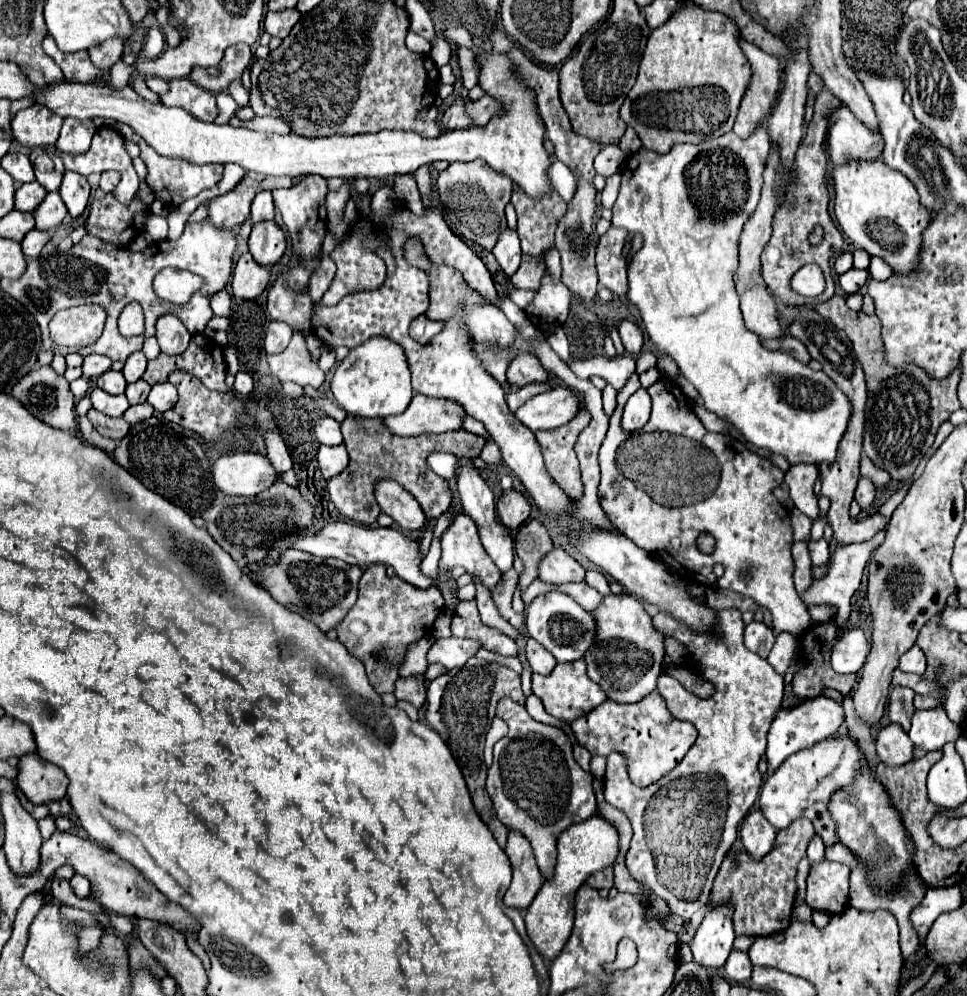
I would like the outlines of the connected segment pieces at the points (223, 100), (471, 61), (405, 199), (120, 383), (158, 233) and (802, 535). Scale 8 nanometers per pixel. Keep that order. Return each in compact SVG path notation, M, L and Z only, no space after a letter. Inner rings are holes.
M221 94L219 96L219 114L217 114L217 124L227 124L231 116L235 116L235 110L239 106L235 104L235 100L229 94Z
M459 46L457 48L457 60L459 60L459 68L461 68L461 80L463 80L463 86L467 90L471 90L475 84L477 84L477 64L475 64L475 54L465 48L465 46Z
M403 174L396 177L393 185L397 200L409 208L417 217L423 217L425 207L421 200L416 181L410 174Z
M107 370L105 374L101 374L97 378L97 386L101 390L105 390L107 394L123 394L125 392L125 378L123 378L123 372L115 372L115 370Z
M151 214L151 216L147 218L145 230L151 234L151 238L153 238L155 242L165 240L165 238L167 238L167 220L161 218L161 216L153 216L153 214Z
M791 508L791 526L793 526L794 541L810 540L811 519L797 508Z

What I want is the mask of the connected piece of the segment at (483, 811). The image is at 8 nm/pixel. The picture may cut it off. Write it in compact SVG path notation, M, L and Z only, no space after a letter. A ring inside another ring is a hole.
M475 656L469 658L467 664L463 664L461 668L453 668L451 672L435 678L427 686L427 722L449 746L453 758L457 760L457 764L465 776L475 810L479 812L481 820L489 826L489 830L493 832L493 836L501 848L505 848L509 830L501 824L501 820L497 820L497 816L493 812L493 804L489 800L489 794L485 792L487 766L483 762L483 744L485 744L485 734L491 728L491 722L495 718L497 702L503 696L511 696L515 702L525 702L519 674L503 664L487 662L487 660L481 660Z

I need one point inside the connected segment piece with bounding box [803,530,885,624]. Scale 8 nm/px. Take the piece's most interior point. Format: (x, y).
(841, 582)

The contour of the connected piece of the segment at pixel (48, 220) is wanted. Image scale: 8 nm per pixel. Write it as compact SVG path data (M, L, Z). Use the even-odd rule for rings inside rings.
M49 192L45 196L45 200L37 206L37 210L33 212L35 222L37 222L37 230L47 230L51 226L57 226L63 222L63 218L67 216L67 208L59 196L59 192Z

